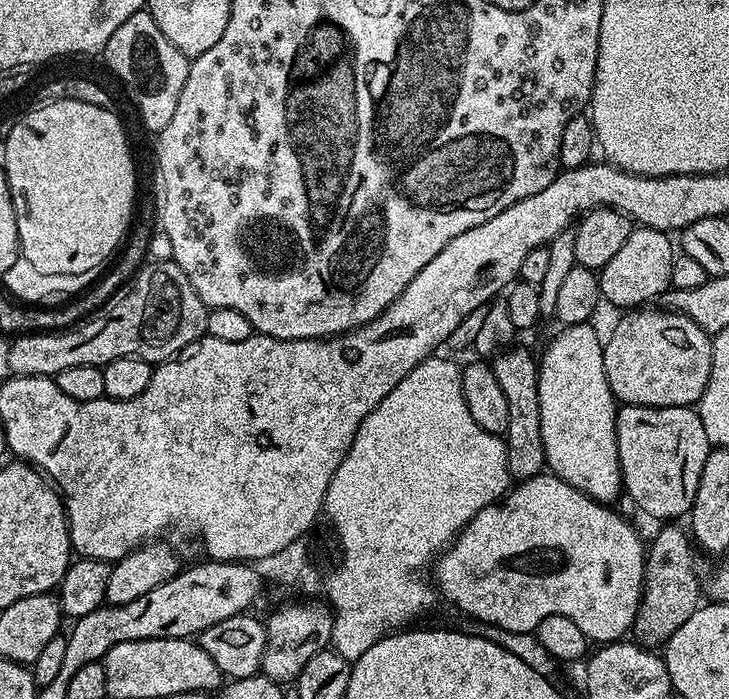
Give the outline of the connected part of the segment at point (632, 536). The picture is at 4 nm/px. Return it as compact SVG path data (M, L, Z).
M541 474L539 476L531 476L528 480L521 480L503 498L483 508L455 537L454 543L443 553L445 556L442 557L443 555L441 555L435 561L435 564L437 563L437 585L435 584L435 587L443 599L445 596L446 599L453 600L464 611L463 615L465 617L478 620L482 624L493 624L502 630L535 633L536 627L546 618L561 616L562 618L570 618L570 622L574 622L574 626L578 626L578 630L582 630L584 637L597 645L603 646L623 641L627 637L624 635L629 635L632 632L632 623L636 620L636 609L644 586L646 544L645 541L640 541L639 534L618 513L611 512L608 508L611 507L607 503L593 500L582 490L570 486L566 481L559 480L557 476L551 474Z

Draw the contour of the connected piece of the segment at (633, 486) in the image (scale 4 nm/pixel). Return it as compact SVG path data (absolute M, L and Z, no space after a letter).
M637 404L623 405L616 414L616 441L623 491L645 512L660 522L676 522L679 516L687 517L692 511L694 494L698 494L698 482L702 478L702 466L710 445L706 430L702 430L699 411L687 408L640 408Z

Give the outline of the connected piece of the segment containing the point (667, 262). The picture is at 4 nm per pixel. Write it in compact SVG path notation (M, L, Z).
M643 226L633 227L632 233L622 242L622 247L606 266L599 269L600 294L605 301L608 300L620 310L636 310L647 300L655 301L660 295L669 290L672 283L672 262L674 251L673 237L666 232L660 232L656 228Z

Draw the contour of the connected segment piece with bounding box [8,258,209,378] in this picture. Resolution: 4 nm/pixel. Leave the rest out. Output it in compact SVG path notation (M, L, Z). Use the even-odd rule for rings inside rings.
M165 258L157 264L148 262L141 266L135 276L126 281L97 312L93 312L73 328L66 328L62 332L33 332L17 335L13 339L16 341L13 342L12 349L8 352L9 373L12 376L55 378L62 370L70 370L70 366L90 366L91 364L103 366L114 358L141 356L149 362L170 360L205 335L208 309L208 305L202 302L202 298L198 298L194 286L190 286L190 278L186 278L186 274L182 274L182 270L171 259Z

